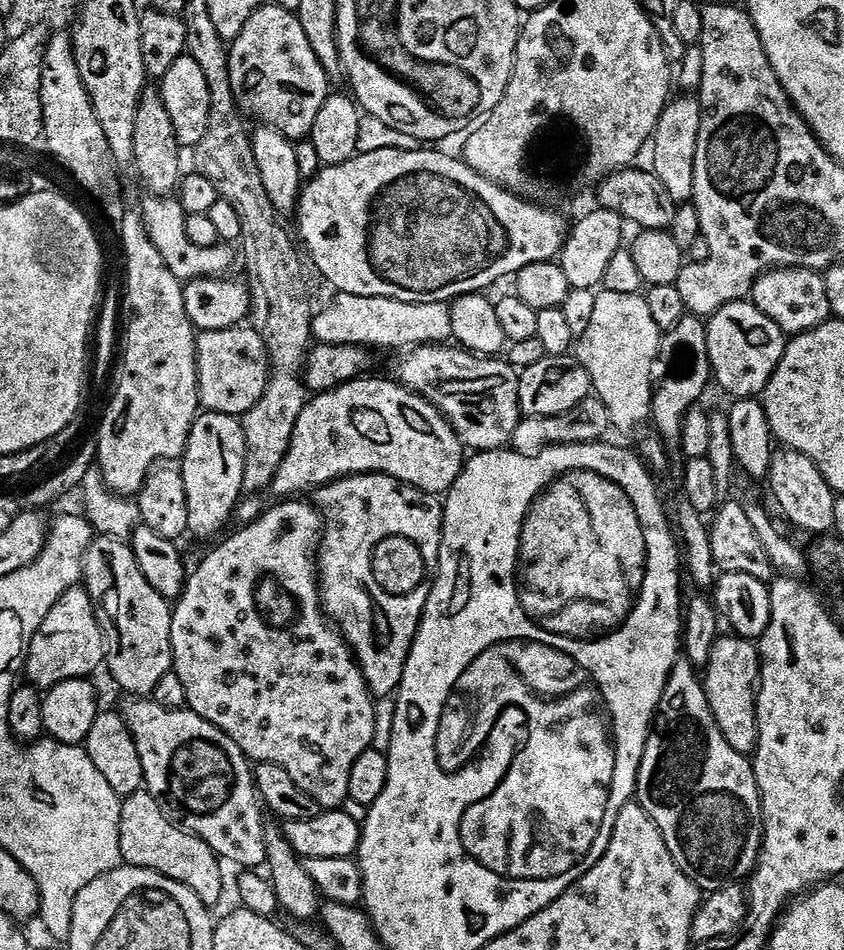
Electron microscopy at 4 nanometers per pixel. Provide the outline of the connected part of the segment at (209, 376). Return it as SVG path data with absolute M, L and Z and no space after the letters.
M249 326L200 332L196 338L196 369L201 409L241 418L262 398L267 388L268 350Z

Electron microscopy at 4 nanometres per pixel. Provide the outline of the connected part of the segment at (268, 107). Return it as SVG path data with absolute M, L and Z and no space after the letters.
M275 2L259 8L246 22L238 38L231 41L228 69L237 105L242 106L245 113L248 111L250 115L257 116L261 125L278 130L287 140L300 142L311 137L314 118L318 118L318 110L322 110L330 95L330 81L326 70L322 70L322 62L314 58L314 50L302 31L302 22L295 11L280 8Z

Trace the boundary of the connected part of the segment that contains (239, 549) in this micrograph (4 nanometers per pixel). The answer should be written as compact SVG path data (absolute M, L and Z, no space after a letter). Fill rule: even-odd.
M292 498L287 502L277 503L280 504L277 508L272 508L269 512L267 509L259 518L245 523L248 525L241 532L236 532L229 540L222 541L197 568L194 568L188 577L188 583L184 586L183 594L175 601L172 609L172 671L178 674L178 678L182 678L182 686L186 686L187 707L206 718L206 722L218 726L230 738L234 738L234 742L238 742L249 761L282 766L282 770L286 770L286 774L290 774L290 778L294 778L294 782L298 782L298 786L306 790L306 794L310 794L310 798L314 798L314 802L318 802L321 809L336 810L343 805L340 803L348 800L351 767L365 750L372 747L376 700L372 691L368 689L364 671L356 663L350 644L332 629L331 622L324 617L322 588L318 583L318 576L316 580L318 568L314 563L314 550L319 549L322 539L322 517L311 503L299 504L298 501L299 499Z

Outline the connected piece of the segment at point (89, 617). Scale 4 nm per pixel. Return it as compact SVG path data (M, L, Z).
M83 586L67 588L38 630L33 632L22 664L31 687L47 690L67 680L82 680L91 677L91 672L105 663L106 632L98 608L92 605L93 593L89 589L88 592Z

